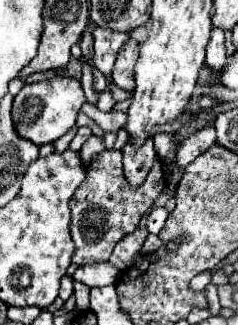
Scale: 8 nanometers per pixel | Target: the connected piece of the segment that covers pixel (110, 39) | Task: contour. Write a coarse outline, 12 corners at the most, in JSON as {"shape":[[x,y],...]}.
{"shape":[[94,30],[94,54],[84,62],[112,74],[118,50],[130,34]]}

